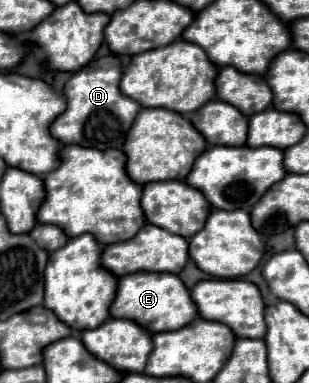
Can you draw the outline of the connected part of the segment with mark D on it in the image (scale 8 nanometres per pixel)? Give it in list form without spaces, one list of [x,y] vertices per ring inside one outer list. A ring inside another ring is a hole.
[[[114,54],[96,58],[82,70],[74,72],[64,86],[68,108],[52,122],[50,128],[52,136],[62,144],[80,144],[98,150],[124,148],[126,136],[142,106],[120,92],[120,80],[122,80],[122,62]]]

